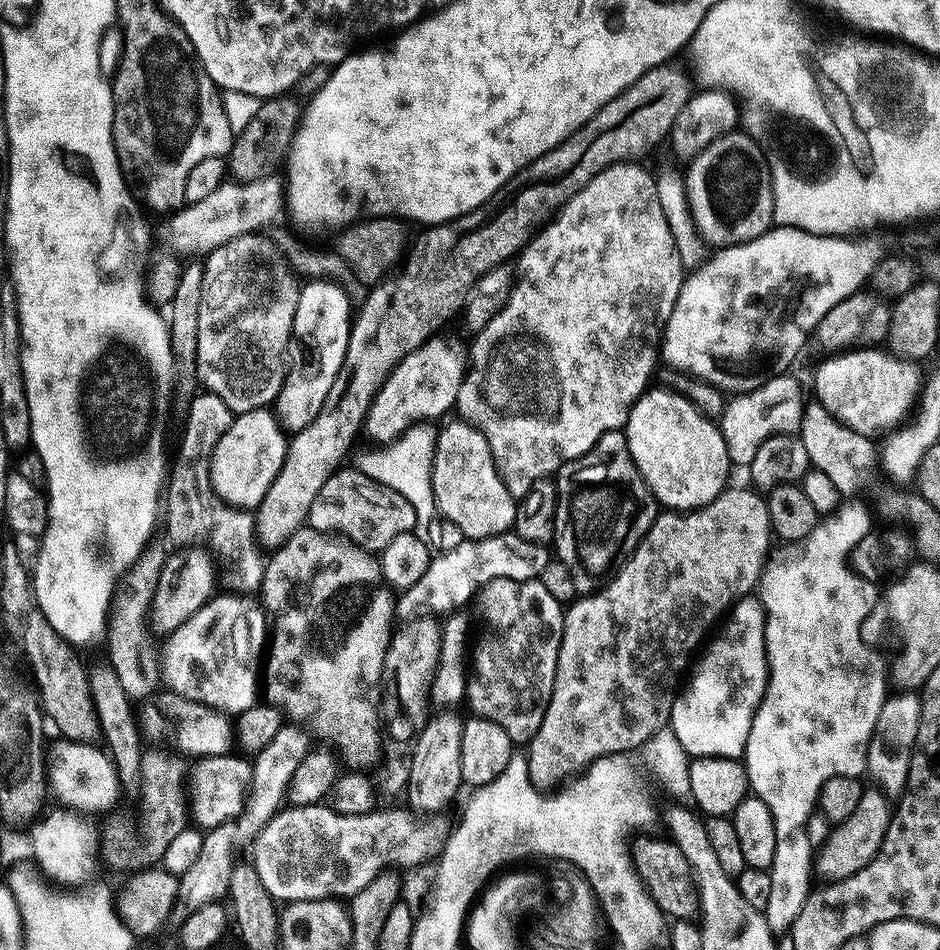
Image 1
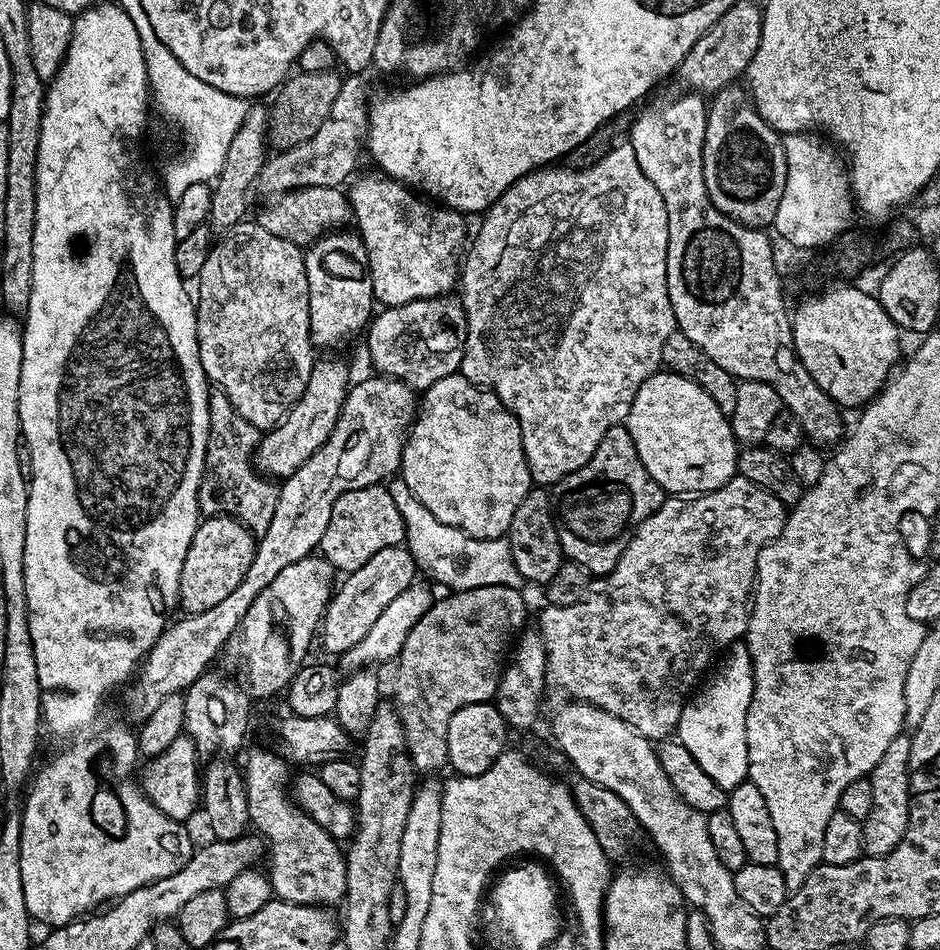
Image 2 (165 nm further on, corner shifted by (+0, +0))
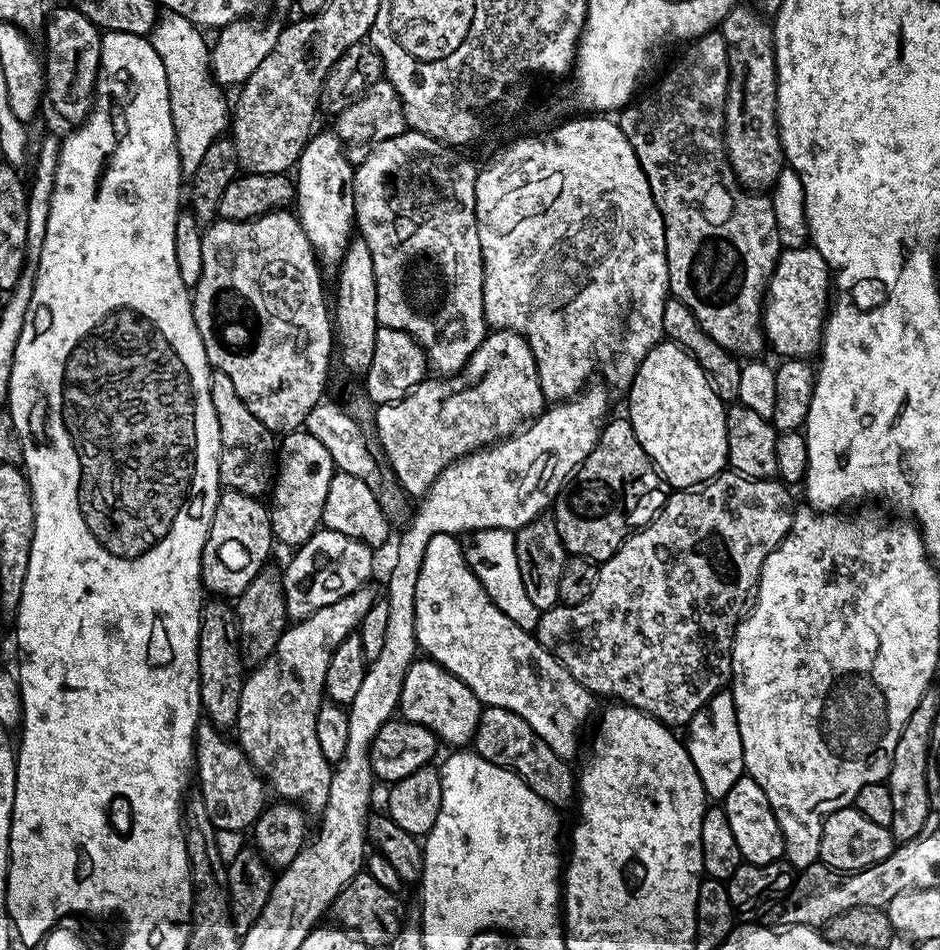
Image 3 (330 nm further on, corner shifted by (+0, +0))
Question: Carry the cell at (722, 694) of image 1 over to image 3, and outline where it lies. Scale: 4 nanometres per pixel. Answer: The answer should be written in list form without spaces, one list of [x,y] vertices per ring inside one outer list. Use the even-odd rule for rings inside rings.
[[[721,690],[715,692],[708,699],[708,704],[702,706],[702,710],[698,710],[698,714],[694,714],[692,721],[686,726],[686,732],[688,732],[686,747],[690,758],[694,762],[694,770],[698,770],[698,778],[702,778],[705,797],[723,798],[730,790],[730,786],[734,786],[734,782],[738,782],[738,778],[745,775],[742,734],[738,734],[738,714],[734,710],[734,698],[731,691]]]

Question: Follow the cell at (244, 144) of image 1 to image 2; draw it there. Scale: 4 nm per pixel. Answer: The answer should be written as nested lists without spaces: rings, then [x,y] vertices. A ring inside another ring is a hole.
[[[336,70],[328,72],[297,71],[289,75],[275,93],[272,108],[268,113],[268,143],[273,149],[283,150],[298,146],[298,142],[306,142],[306,138],[314,138],[318,126],[326,122],[326,114],[330,114],[330,106],[334,106],[334,98],[338,98],[338,90],[342,79]]]

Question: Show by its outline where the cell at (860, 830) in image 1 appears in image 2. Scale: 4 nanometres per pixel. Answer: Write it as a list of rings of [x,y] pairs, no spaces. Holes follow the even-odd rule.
[[[901,734],[886,746],[882,759],[878,766],[870,773],[870,779],[874,786],[874,810],[870,812],[870,818],[862,821],[864,825],[864,851],[870,856],[885,856],[890,854],[902,842],[902,838],[908,829],[910,822],[910,802],[912,791],[910,790],[911,772],[908,771],[910,762],[911,735]]]

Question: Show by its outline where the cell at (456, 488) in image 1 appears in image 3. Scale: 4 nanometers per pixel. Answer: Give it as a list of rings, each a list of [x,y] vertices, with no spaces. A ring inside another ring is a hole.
[[[492,330],[459,372],[447,378],[425,378],[402,399],[379,405],[374,421],[380,448],[405,489],[400,488],[409,497],[421,498],[447,464],[513,435],[545,407],[530,346],[516,332]]]

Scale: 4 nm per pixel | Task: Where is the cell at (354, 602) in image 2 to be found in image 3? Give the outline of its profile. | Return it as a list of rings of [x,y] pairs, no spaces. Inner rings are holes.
[[[364,585],[354,594],[338,598],[338,602],[330,606],[322,606],[322,610],[310,614],[305,620],[289,623],[278,638],[278,646],[274,646],[272,653],[243,677],[241,701],[238,703],[234,725],[235,739],[265,785],[273,793],[276,791],[281,801],[299,802],[309,813],[320,814],[326,806],[334,769],[322,754],[315,729],[322,697],[325,695],[327,667],[330,666],[331,656],[338,650],[339,644],[359,629],[366,612],[378,599],[378,594],[371,588],[371,585]]]

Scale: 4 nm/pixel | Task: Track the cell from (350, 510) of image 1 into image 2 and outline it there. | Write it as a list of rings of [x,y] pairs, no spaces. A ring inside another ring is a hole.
[[[371,484],[350,490],[334,502],[330,510],[330,526],[326,526],[326,534],[322,534],[319,551],[324,559],[332,563],[337,573],[349,574],[365,565],[380,550],[403,545],[405,540],[404,515],[398,510],[394,498],[387,487]]]

